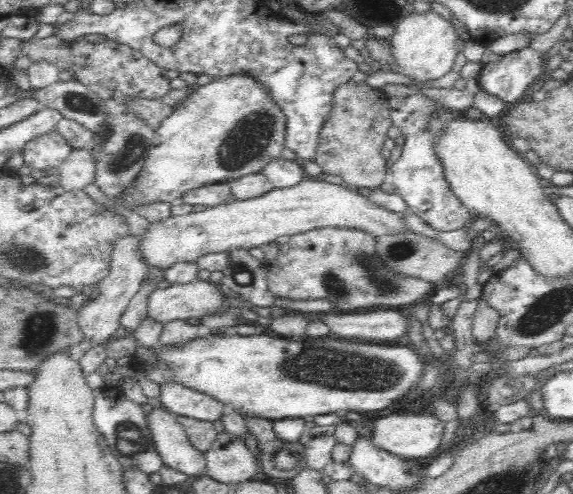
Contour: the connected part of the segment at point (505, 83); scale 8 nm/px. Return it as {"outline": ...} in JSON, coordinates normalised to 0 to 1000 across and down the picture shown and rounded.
{"outline":[[[920,93],[878,111],[874,121],[845,130],[839,152],[832,156],[838,180],[869,196],[887,215],[902,211],[920,188],[920,176],[930,160],[944,152],[944,144],[951,140],[953,123],[946,119],[946,111],[948,107],[937,107],[928,95]]]}

